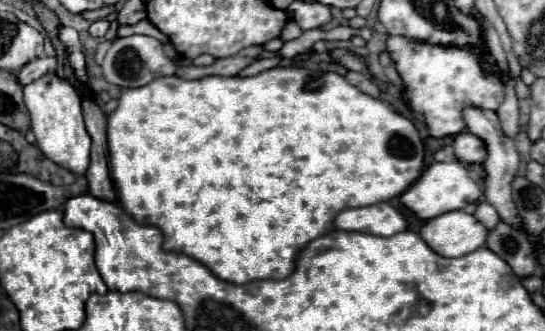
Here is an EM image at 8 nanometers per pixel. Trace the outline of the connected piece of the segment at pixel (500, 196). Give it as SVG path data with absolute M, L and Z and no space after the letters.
M466 107L464 109L464 121L466 121L468 131L472 135L478 135L478 139L482 139L482 143L486 145L486 151L488 151L488 157L482 163L482 169L486 171L486 177L484 177L484 197L486 197L486 201L496 207L502 221L506 221L514 227L520 227L520 219L516 215L516 209L514 209L514 203L512 203L512 197L510 197L510 183L512 183L512 179L518 171L518 163L520 163L518 151L514 147L514 139L504 135L500 121L498 121L498 115L494 111L482 111L482 109L476 109L476 107Z

